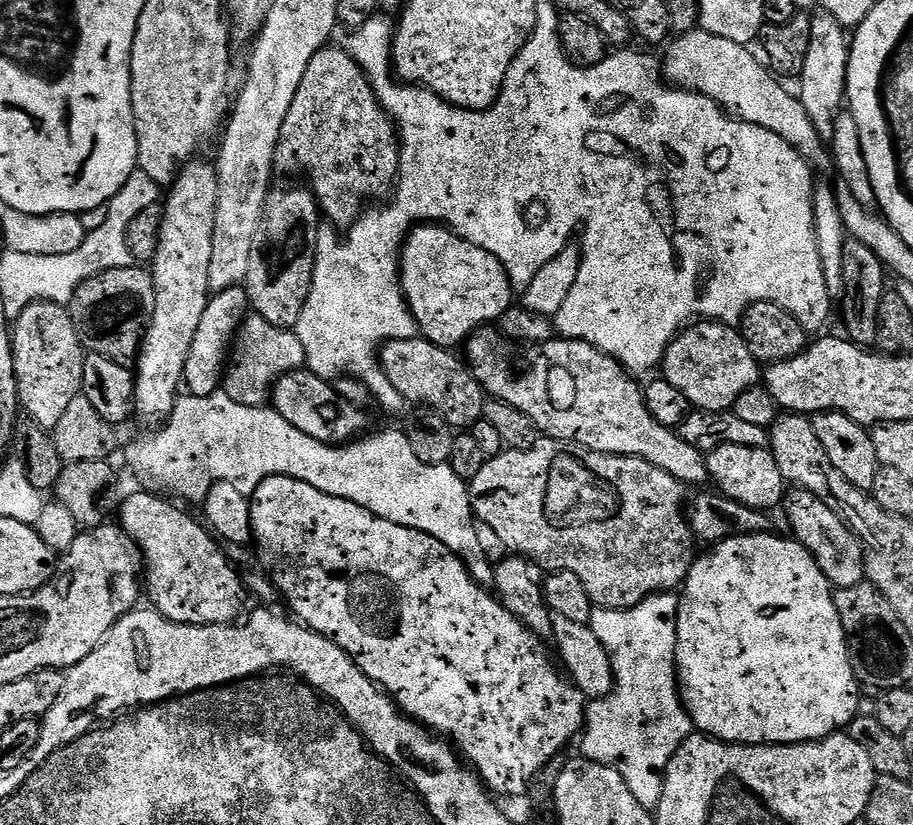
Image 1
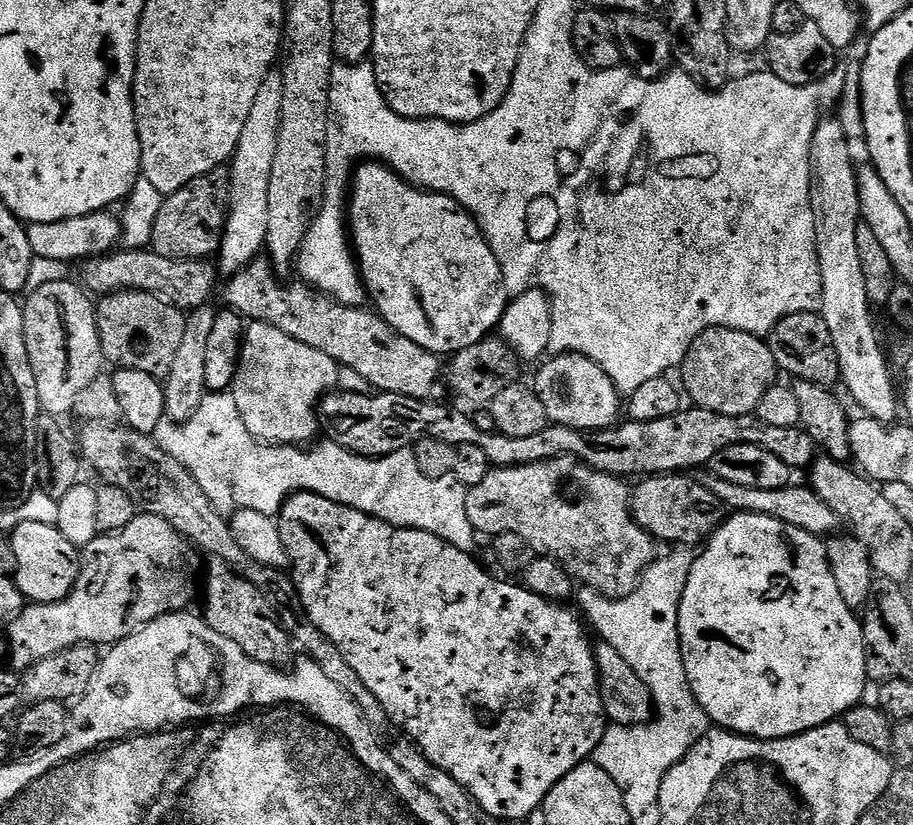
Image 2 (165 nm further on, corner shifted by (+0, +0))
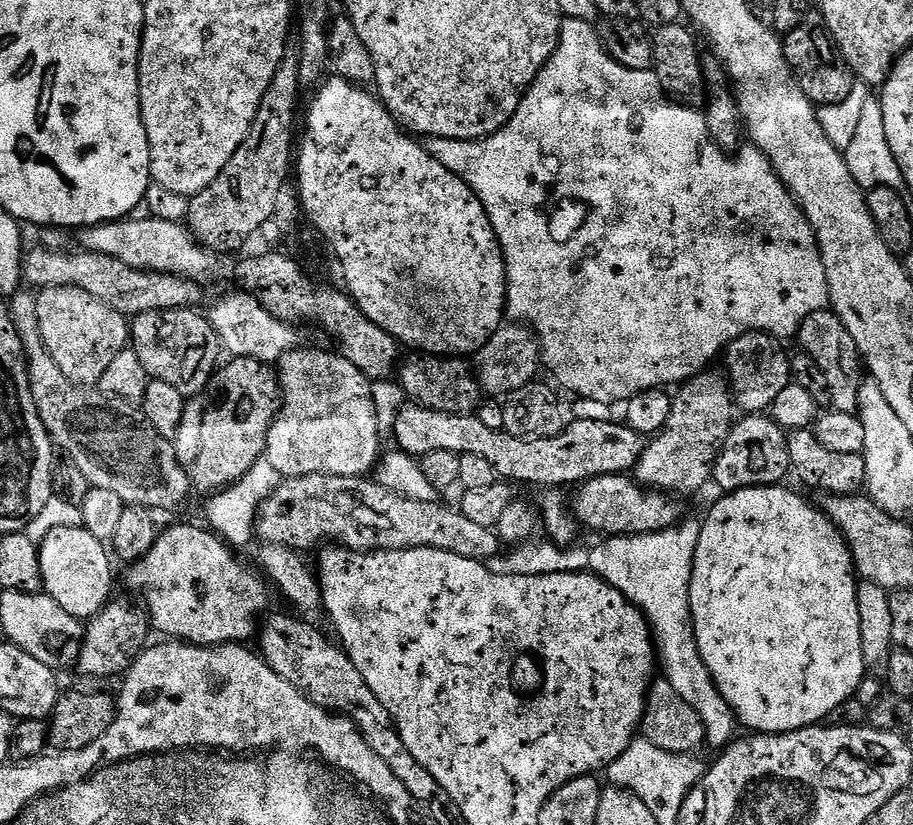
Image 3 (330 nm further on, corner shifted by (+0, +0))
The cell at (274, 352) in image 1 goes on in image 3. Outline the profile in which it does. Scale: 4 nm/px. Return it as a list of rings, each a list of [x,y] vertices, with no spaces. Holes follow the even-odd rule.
[[[298,346],[278,362],[282,403],[276,421],[268,431],[266,459],[281,478],[306,474],[334,474],[335,476],[368,476],[381,459],[378,414],[375,413],[372,383],[367,376],[345,358],[332,352],[311,352]]]

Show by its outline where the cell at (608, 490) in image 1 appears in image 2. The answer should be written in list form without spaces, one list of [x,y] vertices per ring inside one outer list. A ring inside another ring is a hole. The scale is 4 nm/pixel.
[[[566,456],[517,468],[493,467],[478,486],[468,489],[466,512],[470,514],[470,522],[477,533],[484,535],[485,532],[488,538],[504,532],[518,534],[518,538],[525,540],[536,556],[557,560],[572,575],[573,581],[612,600],[621,600],[640,585],[645,570],[658,555],[653,537],[643,532],[632,519],[630,488],[624,484],[627,483],[619,476],[599,472]]]

